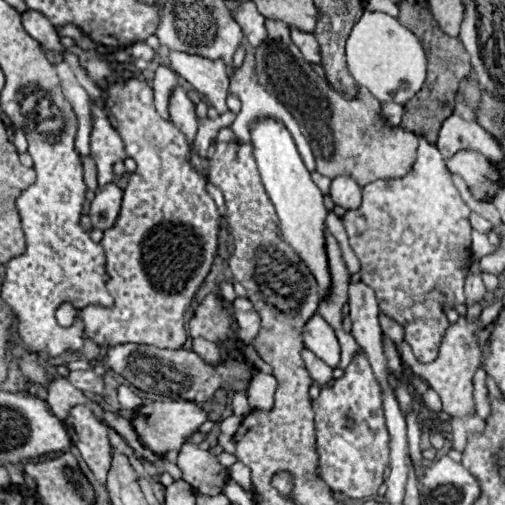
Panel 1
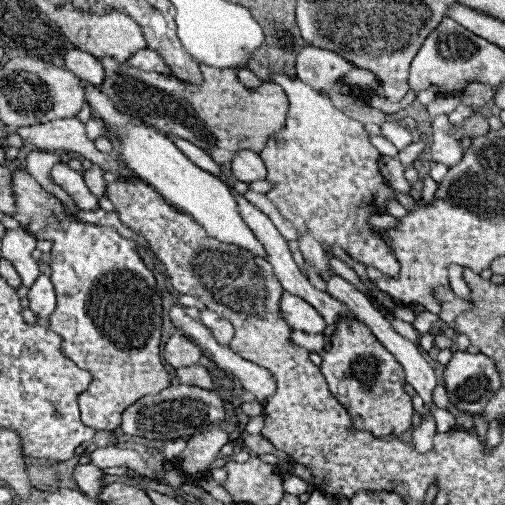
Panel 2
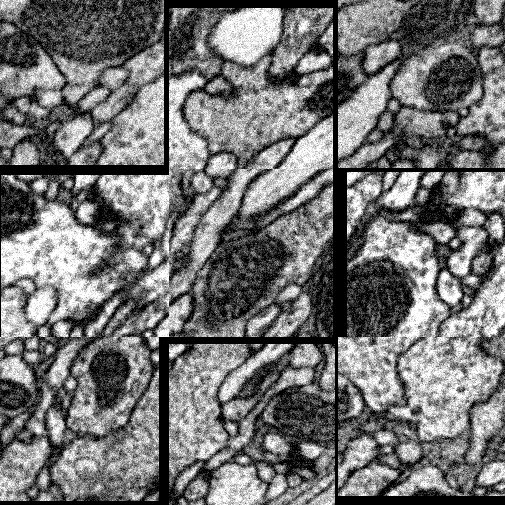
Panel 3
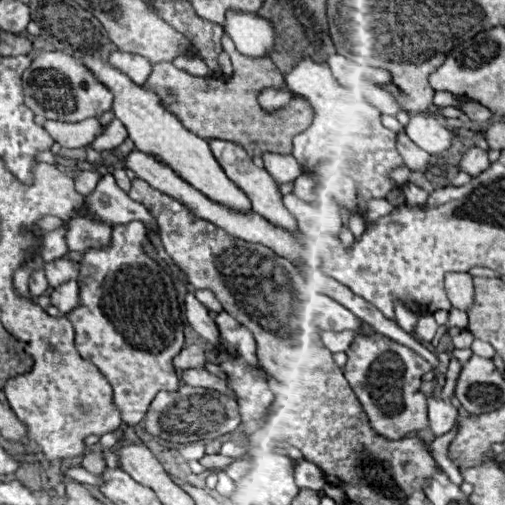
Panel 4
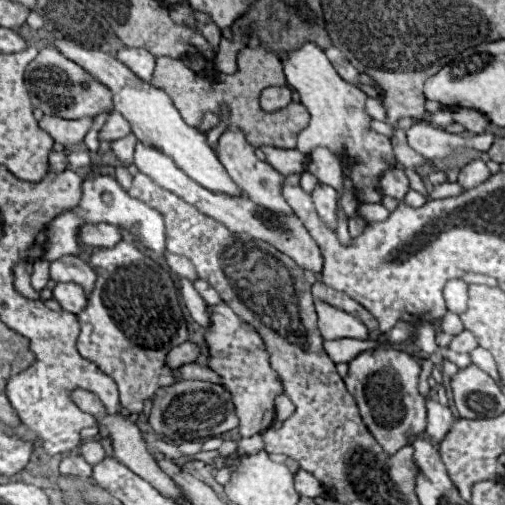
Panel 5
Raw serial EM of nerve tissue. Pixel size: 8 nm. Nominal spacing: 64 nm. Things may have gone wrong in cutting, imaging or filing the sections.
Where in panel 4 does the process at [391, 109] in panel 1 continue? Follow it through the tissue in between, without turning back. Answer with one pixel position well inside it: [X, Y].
[273, 99]

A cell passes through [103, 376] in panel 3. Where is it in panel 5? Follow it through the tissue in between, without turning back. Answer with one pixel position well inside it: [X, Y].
[385, 382]

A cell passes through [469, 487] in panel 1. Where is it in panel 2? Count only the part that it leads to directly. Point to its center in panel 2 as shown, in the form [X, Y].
[472, 380]

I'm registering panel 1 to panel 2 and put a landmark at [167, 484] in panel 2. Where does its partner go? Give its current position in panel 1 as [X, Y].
[124, 433]

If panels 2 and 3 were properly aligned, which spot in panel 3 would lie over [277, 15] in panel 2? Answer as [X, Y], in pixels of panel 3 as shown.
[187, 19]

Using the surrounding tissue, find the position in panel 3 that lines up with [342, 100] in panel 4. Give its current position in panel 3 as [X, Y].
[159, 89]

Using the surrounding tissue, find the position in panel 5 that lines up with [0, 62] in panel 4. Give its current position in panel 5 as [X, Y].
[0, 55]

